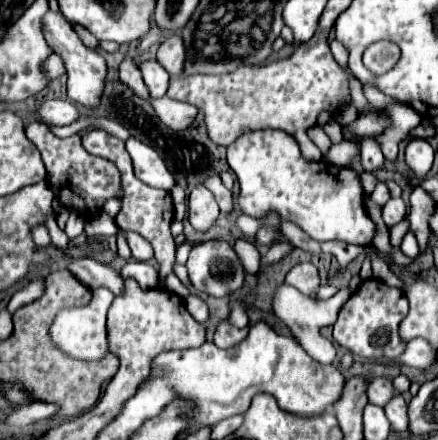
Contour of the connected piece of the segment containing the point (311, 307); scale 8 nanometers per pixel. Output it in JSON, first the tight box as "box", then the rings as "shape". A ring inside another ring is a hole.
{"box":[272,284,350,364],"shape":[[[280,284],[274,292],[272,292],[272,310],[274,314],[292,330],[294,338],[302,344],[302,348],[318,362],[322,364],[332,364],[336,360],[336,348],[330,340],[326,340],[324,336],[320,336],[318,328],[320,326],[326,326],[326,322],[336,322],[338,318],[338,312],[342,310],[344,302],[350,298],[350,292],[348,288],[336,292],[332,298],[328,300],[312,300],[304,294],[300,294],[294,286],[288,286],[288,284]]]}

